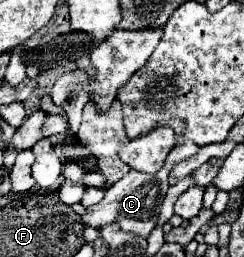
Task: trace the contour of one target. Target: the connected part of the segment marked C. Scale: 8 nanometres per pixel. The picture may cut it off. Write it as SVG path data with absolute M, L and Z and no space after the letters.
M183 139L181 143L177 143L171 149L171 153L165 159L165 165L157 173L149 175L149 173L141 173L141 171L131 169L123 179L119 179L115 185L111 185L107 189L107 195L105 195L105 199L101 203L97 203L97 205L87 209L87 213L81 217L83 223L87 227L105 227L105 225L117 223L125 233L137 233L139 237L147 237L153 231L155 223L157 223L157 217L159 217L159 211L161 211L161 203L165 199L165 193L167 193L167 187L169 187L167 185L169 171L179 161L191 157L195 151L197 151L197 147L191 141Z

